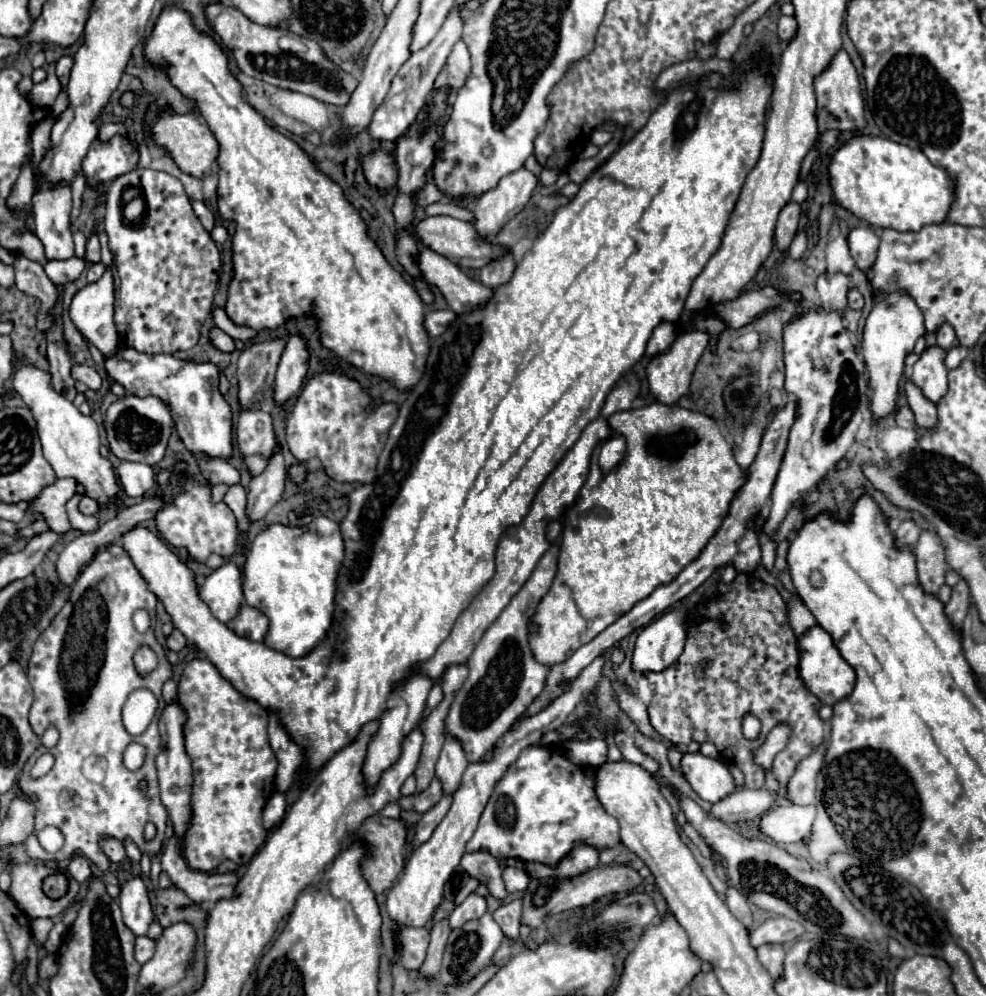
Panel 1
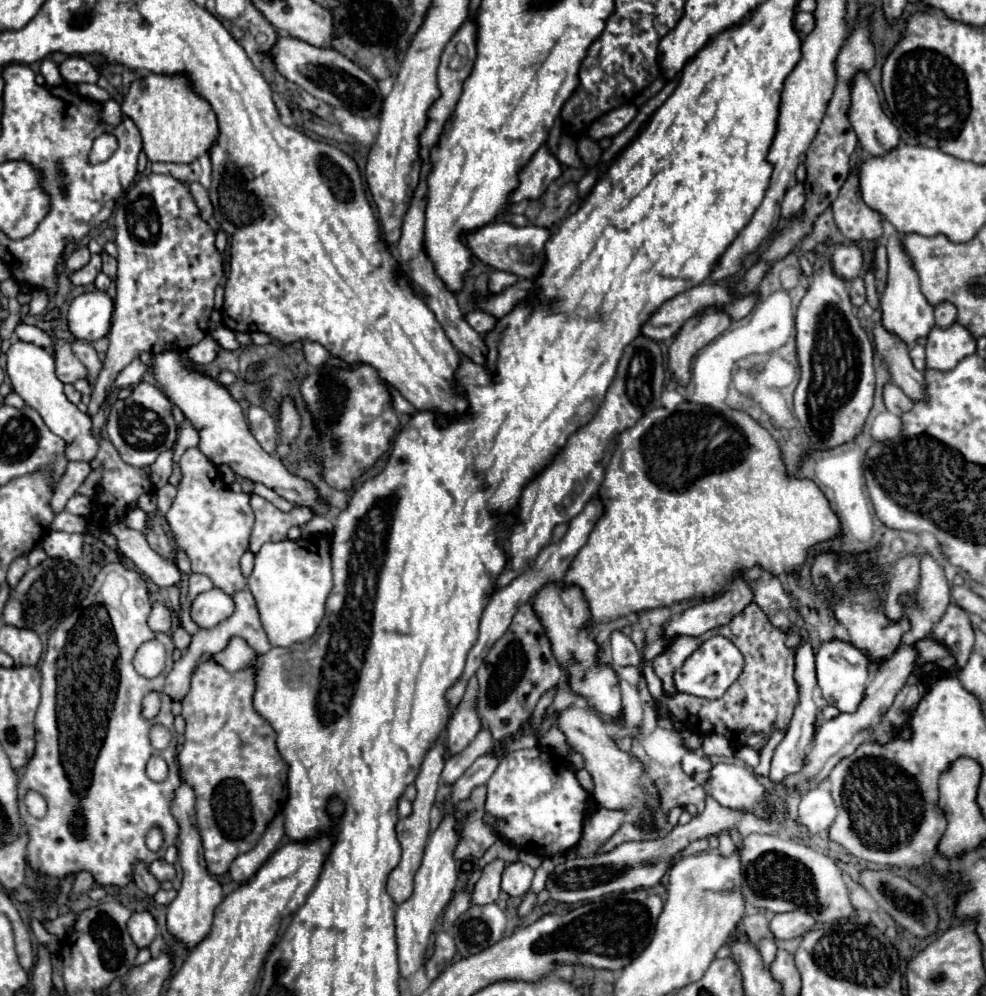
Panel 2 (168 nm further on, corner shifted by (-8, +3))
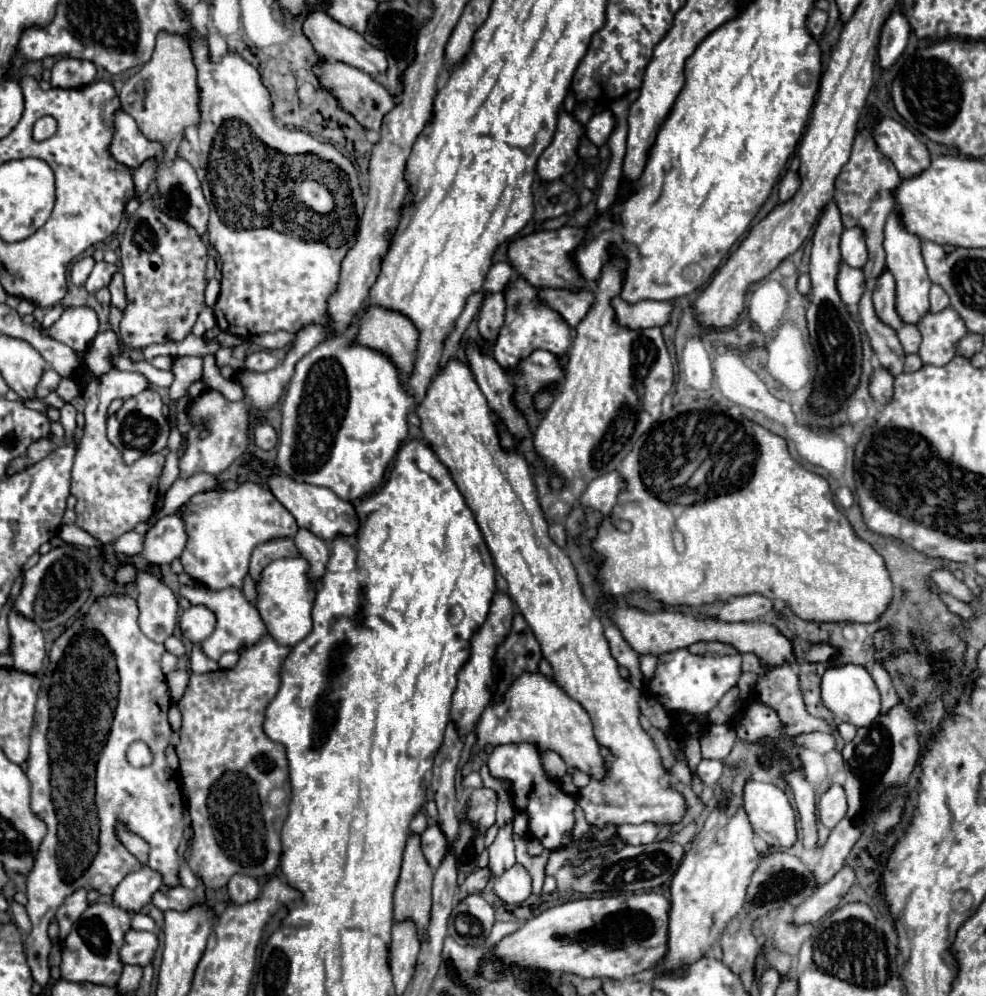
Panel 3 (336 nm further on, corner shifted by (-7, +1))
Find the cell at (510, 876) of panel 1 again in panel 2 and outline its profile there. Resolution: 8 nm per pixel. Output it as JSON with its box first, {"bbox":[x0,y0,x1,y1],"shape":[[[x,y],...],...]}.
{"bbox":[502,862,534,896],"shape":[[[524,862],[508,864],[502,874],[502,890],[510,896],[524,896],[534,878],[534,870]]]}

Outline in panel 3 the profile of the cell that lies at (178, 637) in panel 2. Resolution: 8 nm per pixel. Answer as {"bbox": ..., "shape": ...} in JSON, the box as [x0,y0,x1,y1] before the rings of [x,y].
{"bbox":[165,636,185,658],"shape":[[[171,636],[171,638],[165,640],[165,648],[167,648],[167,652],[171,652],[171,654],[177,656],[177,658],[181,658],[181,656],[185,654],[185,646],[183,646],[183,642],[181,642],[179,638],[175,638],[175,636]]]}

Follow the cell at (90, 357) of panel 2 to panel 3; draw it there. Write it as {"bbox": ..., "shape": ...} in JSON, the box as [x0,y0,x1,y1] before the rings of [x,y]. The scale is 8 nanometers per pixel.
{"bbox":[71,368,165,566],"shape":[[[115,368],[109,374],[91,380],[83,392],[83,398],[87,402],[87,408],[83,412],[85,434],[75,454],[73,478],[71,478],[71,494],[77,498],[75,524],[101,542],[101,556],[111,566],[115,566],[117,554],[105,550],[105,544],[115,542],[121,534],[131,532],[139,522],[147,522],[153,516],[155,500],[157,500],[157,484],[165,464],[165,456],[147,454],[147,458],[139,458],[139,462],[125,464],[123,456],[109,442],[105,432],[107,406],[115,398],[131,398],[143,392],[147,386],[149,380],[141,372],[123,372]]]}

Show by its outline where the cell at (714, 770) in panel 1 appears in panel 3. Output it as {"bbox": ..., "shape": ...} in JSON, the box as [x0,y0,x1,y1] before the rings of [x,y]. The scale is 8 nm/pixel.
{"bbox":[743,780,797,850],"shape":[[[751,780],[745,786],[745,798],[743,800],[745,800],[745,810],[747,810],[747,816],[749,816],[749,822],[755,830],[755,834],[759,834],[771,848],[785,850],[785,848],[795,844],[795,840],[797,840],[795,812],[791,808],[787,794],[781,788],[777,788],[775,784],[769,784],[769,782]]]}

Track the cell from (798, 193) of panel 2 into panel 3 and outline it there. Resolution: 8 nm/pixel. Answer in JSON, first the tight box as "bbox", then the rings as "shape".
{"bbox":[779,170,801,202],"shape":[[[787,170],[785,176],[779,182],[779,200],[781,202],[787,202],[799,190],[799,182],[801,182],[799,180],[799,174],[793,172],[793,170]]]}

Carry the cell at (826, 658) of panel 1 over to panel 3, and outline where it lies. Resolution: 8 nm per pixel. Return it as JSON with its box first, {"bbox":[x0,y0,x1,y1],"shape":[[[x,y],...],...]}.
{"bbox":[821,664,881,728],"shape":[[[845,664],[845,666],[827,668],[821,680],[821,698],[825,706],[835,714],[837,720],[849,722],[857,728],[869,726],[881,714],[881,698],[879,698],[877,684],[873,682],[871,674],[863,666]]]}

